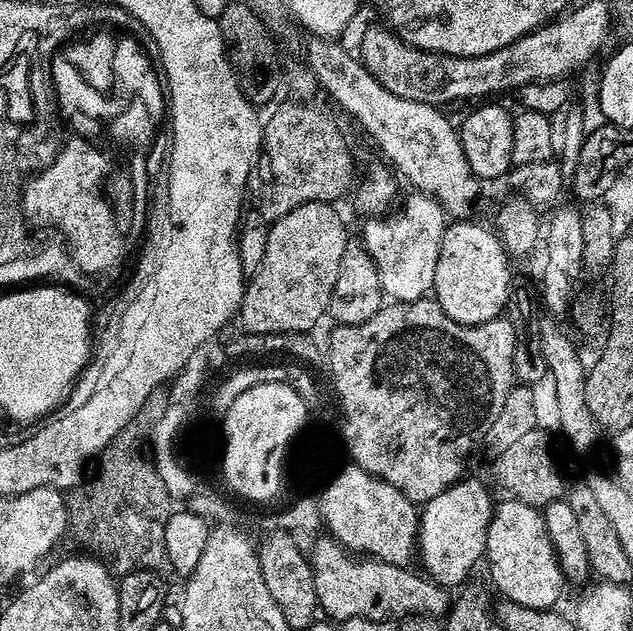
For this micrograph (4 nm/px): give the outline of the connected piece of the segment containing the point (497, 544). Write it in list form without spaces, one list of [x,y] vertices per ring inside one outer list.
[[[505,498],[501,505],[492,509],[487,530],[484,559],[489,560],[489,576],[504,599],[518,603],[519,606],[552,609],[561,596],[561,587],[567,584],[561,567],[557,564],[557,555],[551,546],[551,538],[545,529],[545,517],[538,509],[521,500]]]

